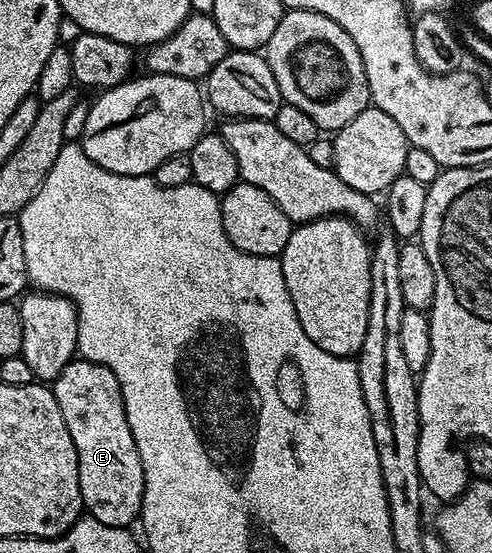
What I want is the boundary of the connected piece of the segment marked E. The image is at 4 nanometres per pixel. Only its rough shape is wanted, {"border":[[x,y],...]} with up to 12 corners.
{"border":[[73,357],[51,384],[84,511],[140,518],[142,457],[118,377]]}

